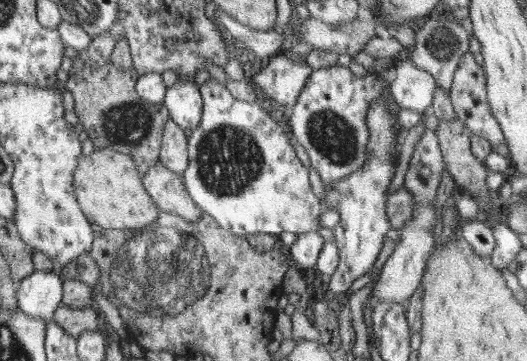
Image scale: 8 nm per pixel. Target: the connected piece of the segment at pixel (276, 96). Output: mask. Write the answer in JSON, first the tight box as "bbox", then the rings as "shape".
{"bbox":[254,52,312,113],"shape":[[[280,52],[260,64],[254,81],[263,93],[289,113],[312,72],[303,58]]]}

